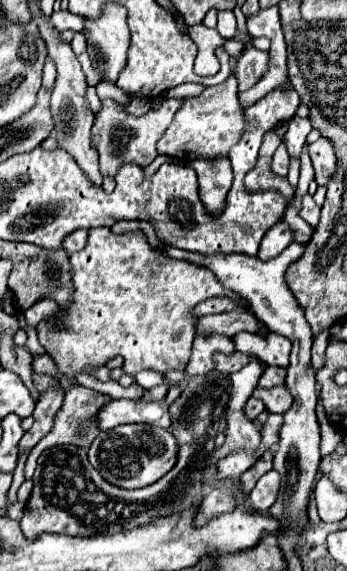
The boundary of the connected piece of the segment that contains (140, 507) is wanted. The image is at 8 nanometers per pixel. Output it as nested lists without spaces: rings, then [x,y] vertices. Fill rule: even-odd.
[[[251,360],[239,372],[225,374],[211,370],[205,376],[193,376],[185,382],[179,398],[169,406],[171,432],[179,446],[177,464],[151,486],[139,490],[111,486],[89,464],[83,448],[47,448],[39,456],[37,470],[33,474],[33,494],[21,520],[23,536],[27,540],[33,540],[43,532],[89,536],[93,530],[95,534],[115,534],[121,530],[133,530],[133,526],[145,526],[145,522],[153,522],[153,518],[161,514],[173,514],[173,510],[199,506],[203,500],[203,474],[207,466],[217,464],[229,452],[255,450],[261,442],[257,426],[243,416],[243,404],[255,390],[261,374],[263,368],[259,362]]]

